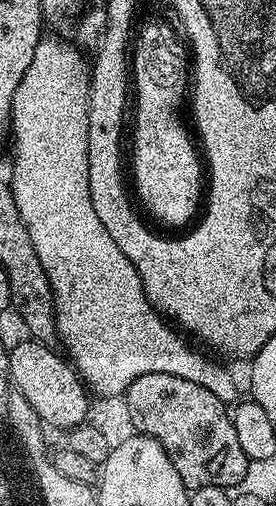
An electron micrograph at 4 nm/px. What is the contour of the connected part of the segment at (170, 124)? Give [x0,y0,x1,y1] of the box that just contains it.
[130,24,204,230]

